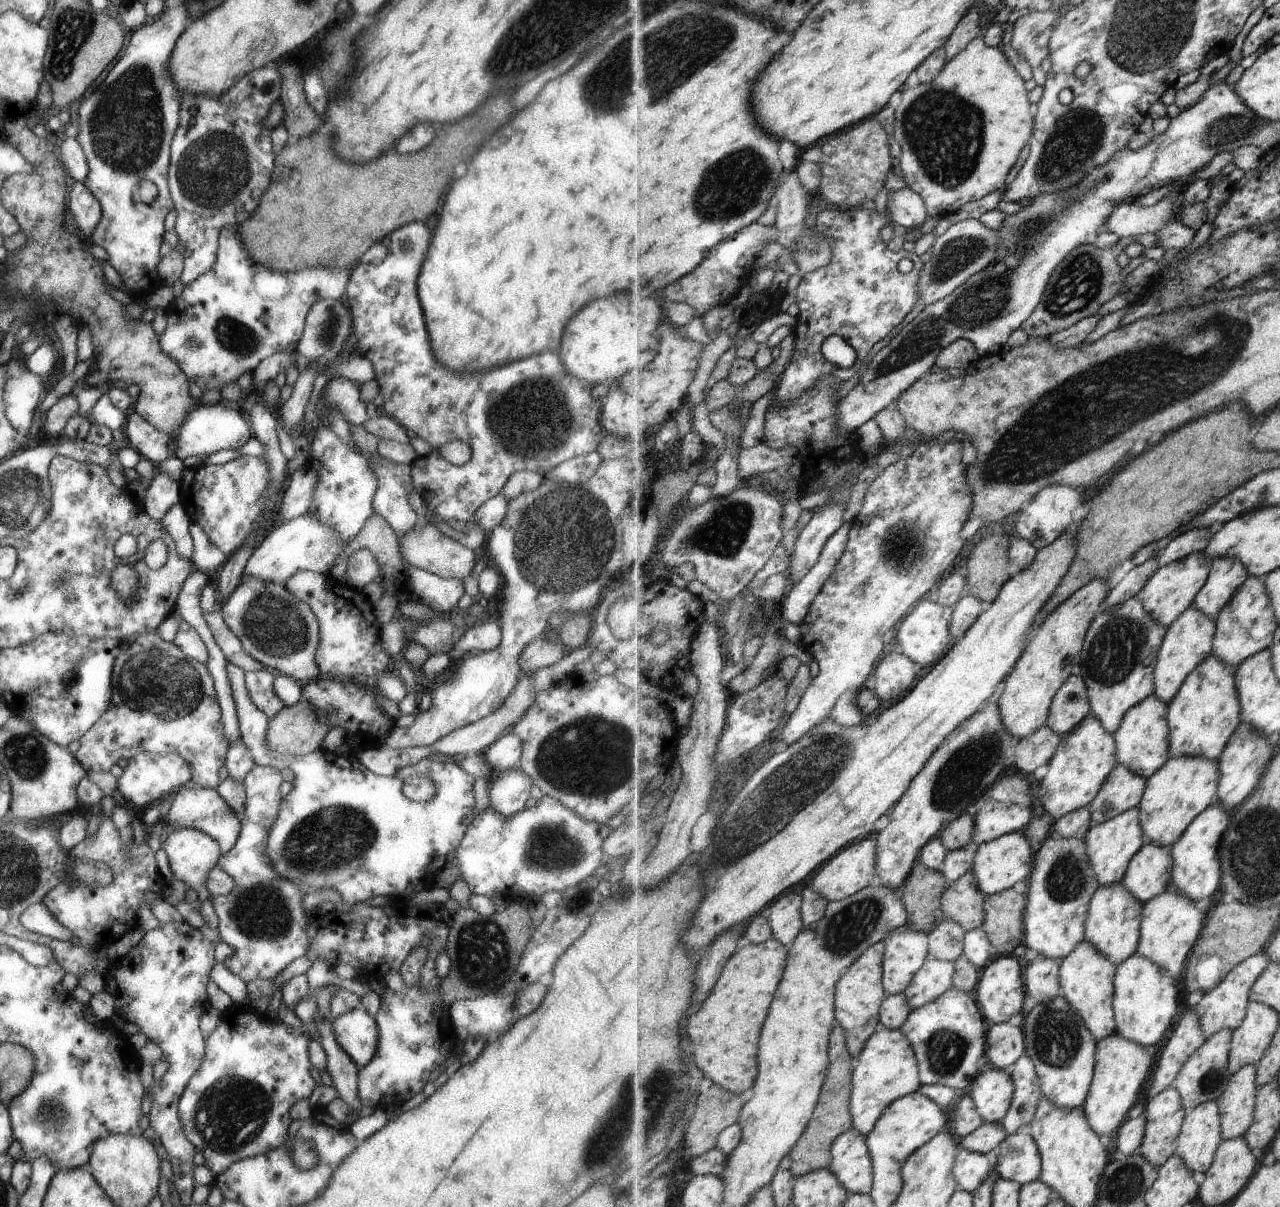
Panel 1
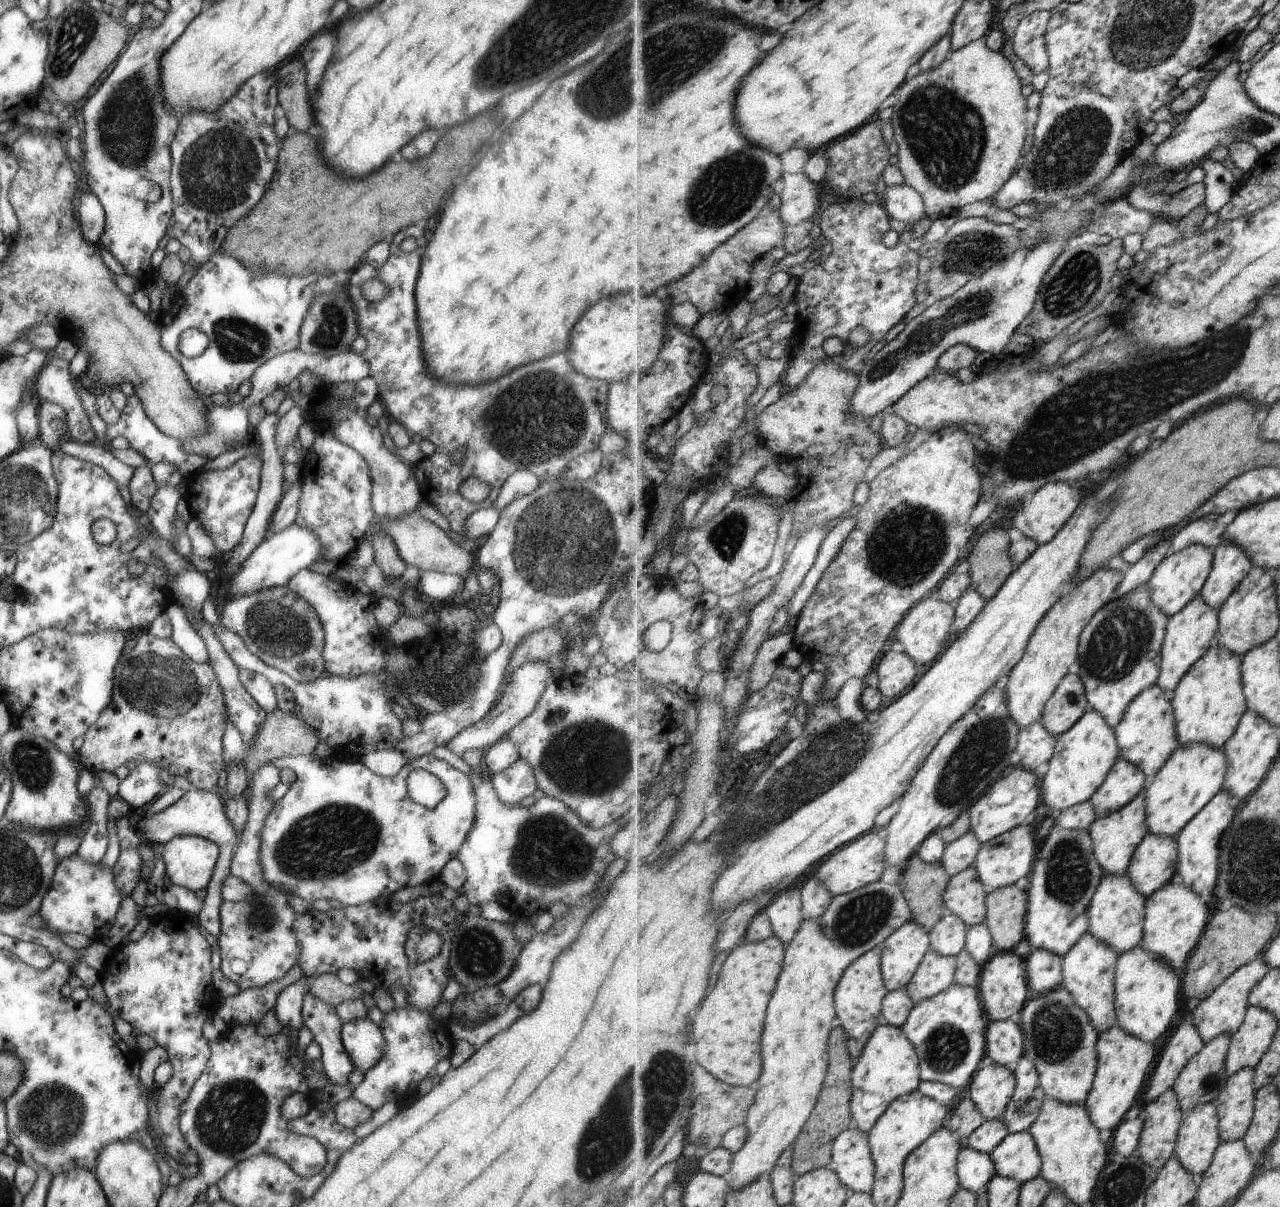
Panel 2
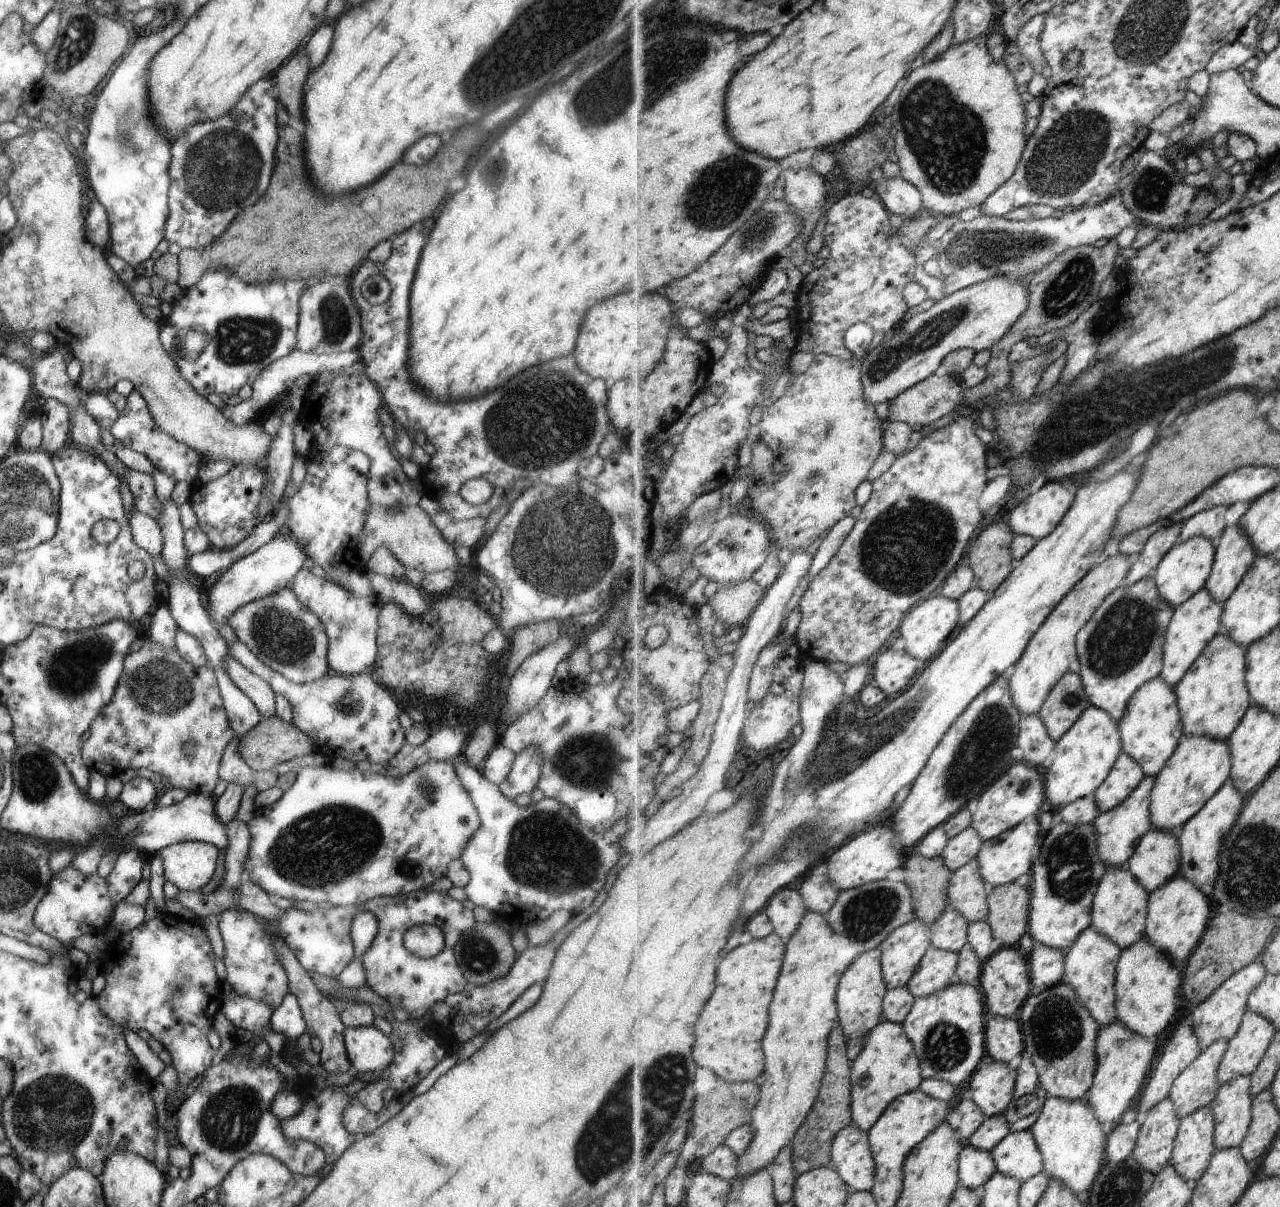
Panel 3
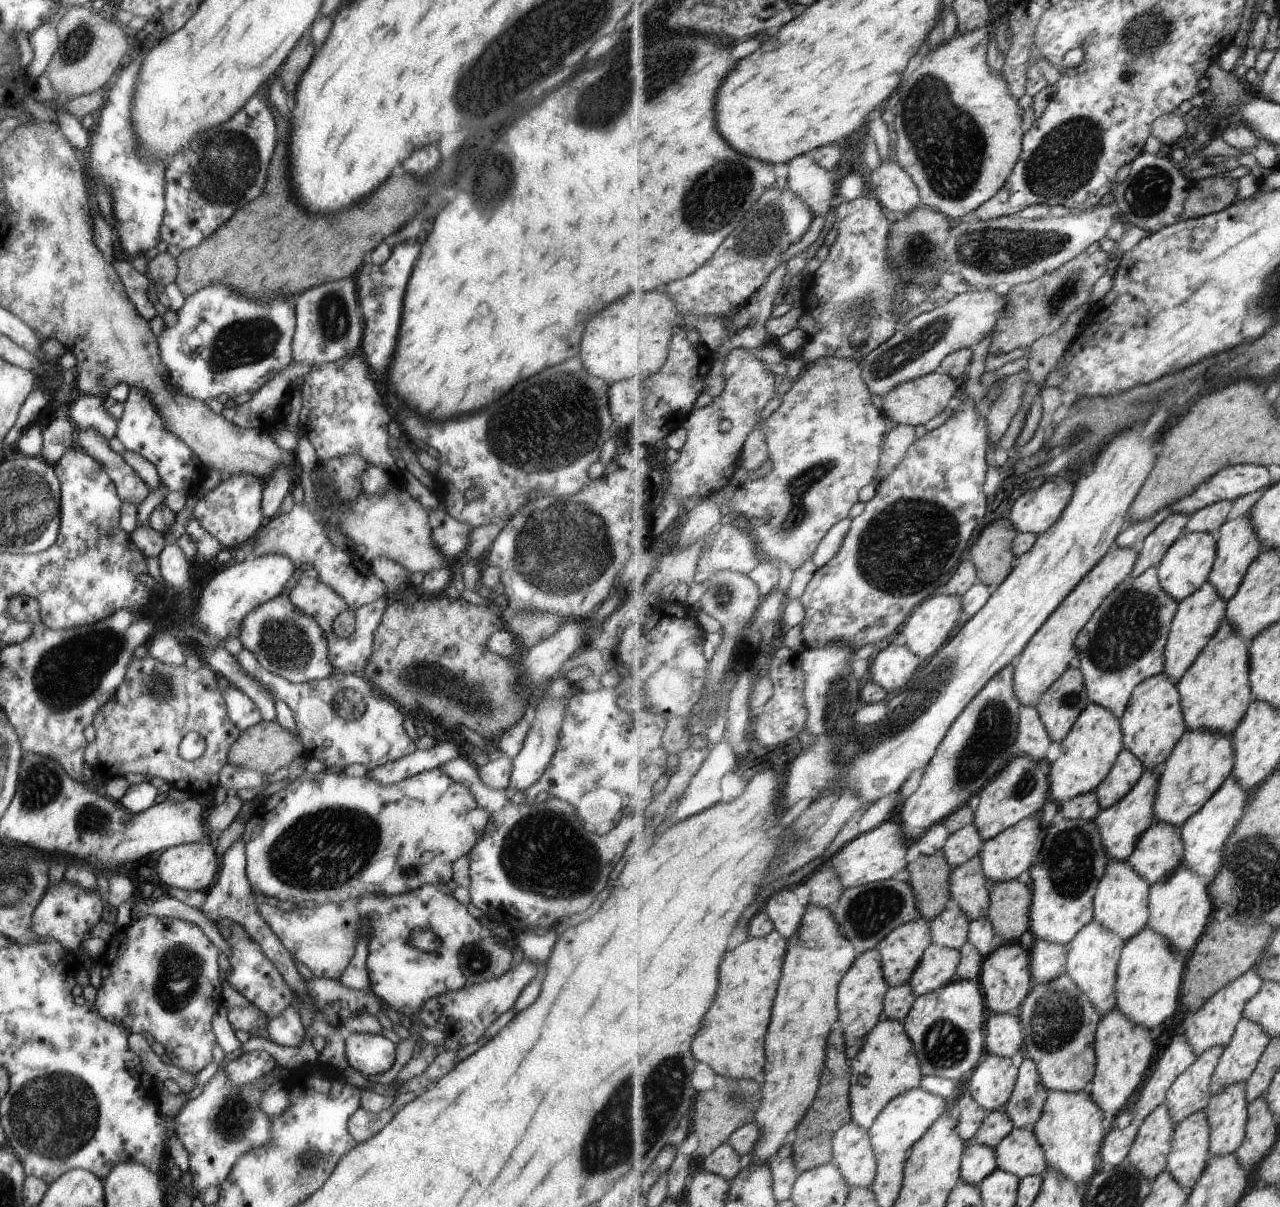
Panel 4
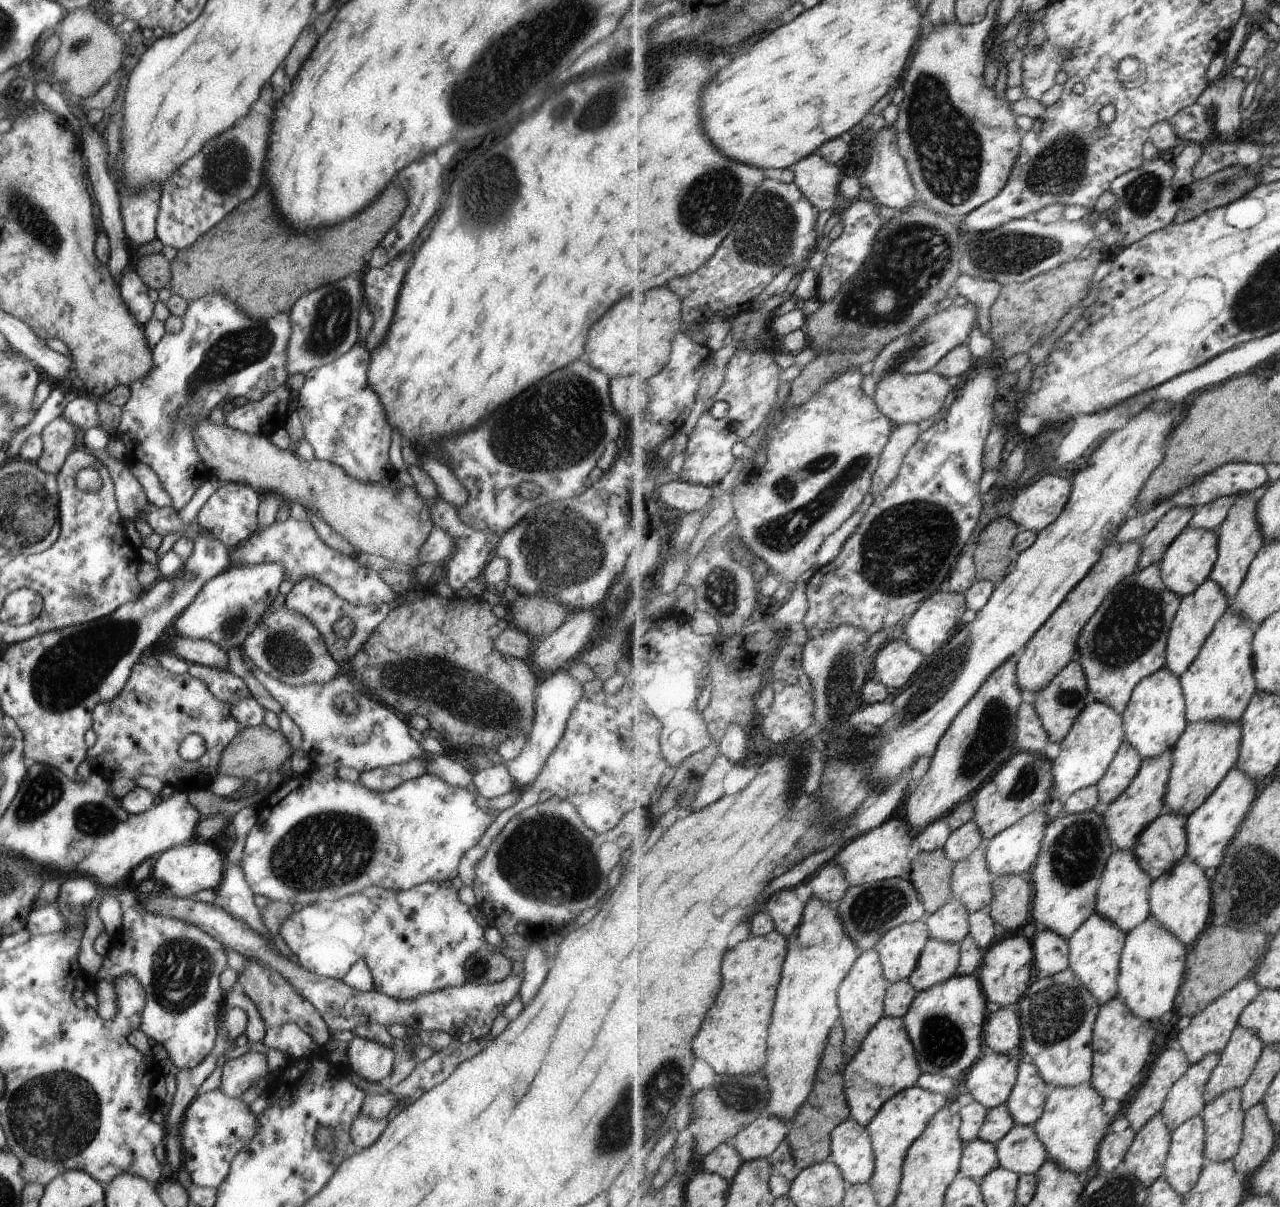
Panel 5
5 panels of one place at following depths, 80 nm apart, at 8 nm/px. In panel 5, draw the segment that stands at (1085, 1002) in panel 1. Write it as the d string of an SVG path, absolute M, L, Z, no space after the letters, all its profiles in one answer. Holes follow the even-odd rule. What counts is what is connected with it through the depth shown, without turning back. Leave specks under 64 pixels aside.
M1099 912L1093 913L1068 940L1070 942L1070 969L1078 974L1081 982L1095 995L1101 1005L1119 994L1118 978L1122 952L1126 948L1124 930Z

